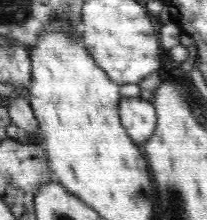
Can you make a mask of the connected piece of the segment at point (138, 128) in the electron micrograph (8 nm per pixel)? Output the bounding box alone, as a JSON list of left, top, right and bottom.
[119,97,158,144]

